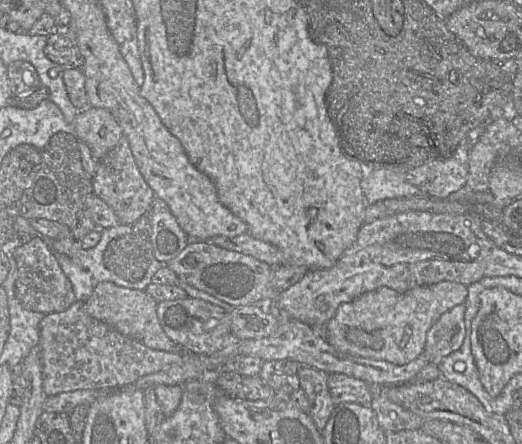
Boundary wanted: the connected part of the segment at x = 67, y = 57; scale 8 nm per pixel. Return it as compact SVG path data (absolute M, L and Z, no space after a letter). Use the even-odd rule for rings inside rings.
M61 21L48 36L44 54L51 61L65 68L82 69L84 58L79 50L74 29L67 21Z

